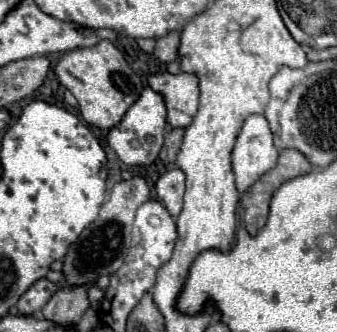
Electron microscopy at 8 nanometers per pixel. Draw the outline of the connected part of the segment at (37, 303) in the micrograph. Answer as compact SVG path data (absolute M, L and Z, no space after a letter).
M48 278L34 282L34 286L30 286L30 290L26 290L26 294L22 294L22 298L18 300L20 314L38 314L38 310L42 310L42 306L52 298L56 288L58 286Z

